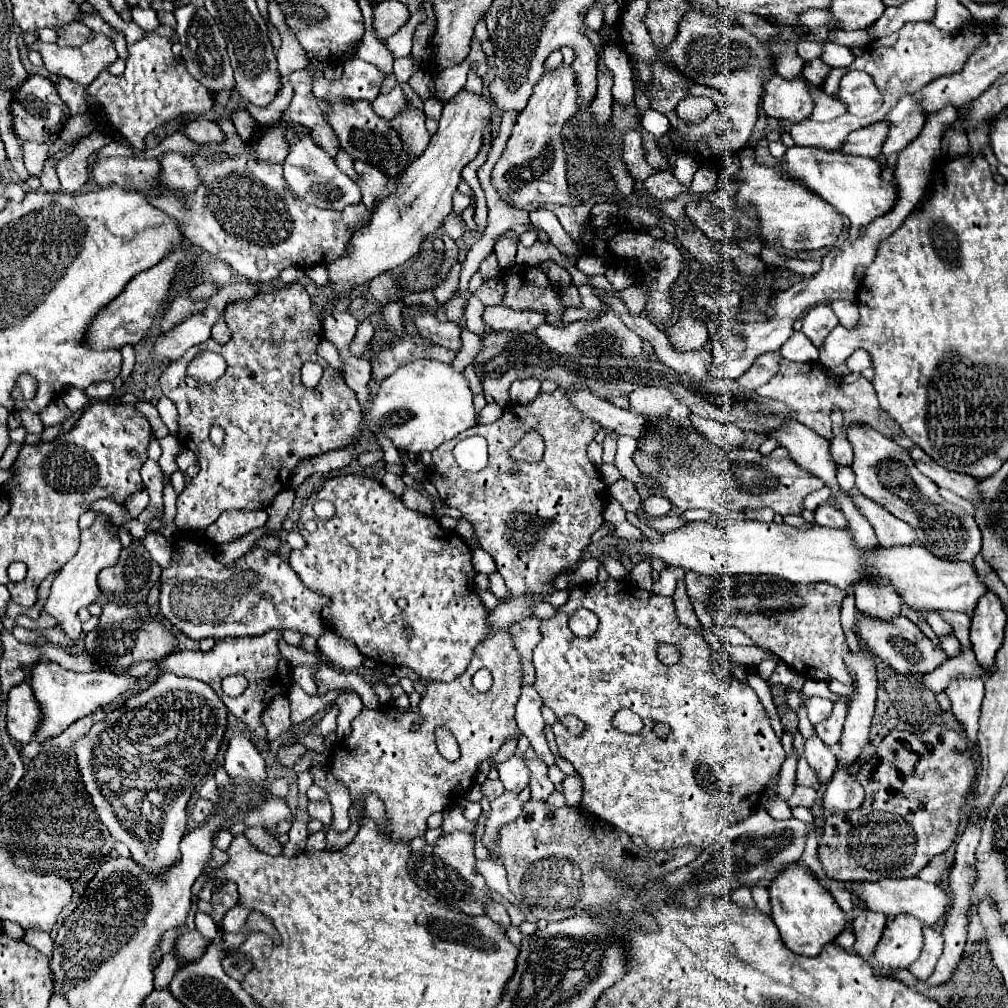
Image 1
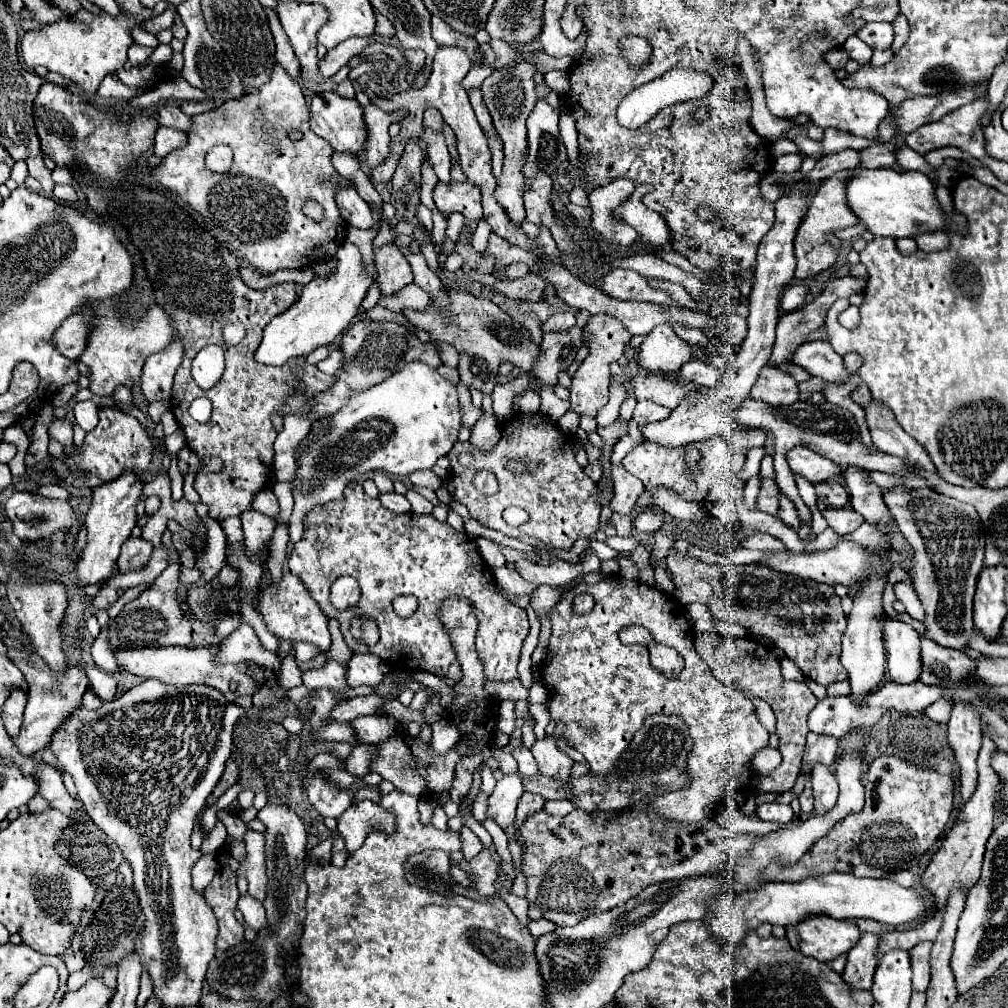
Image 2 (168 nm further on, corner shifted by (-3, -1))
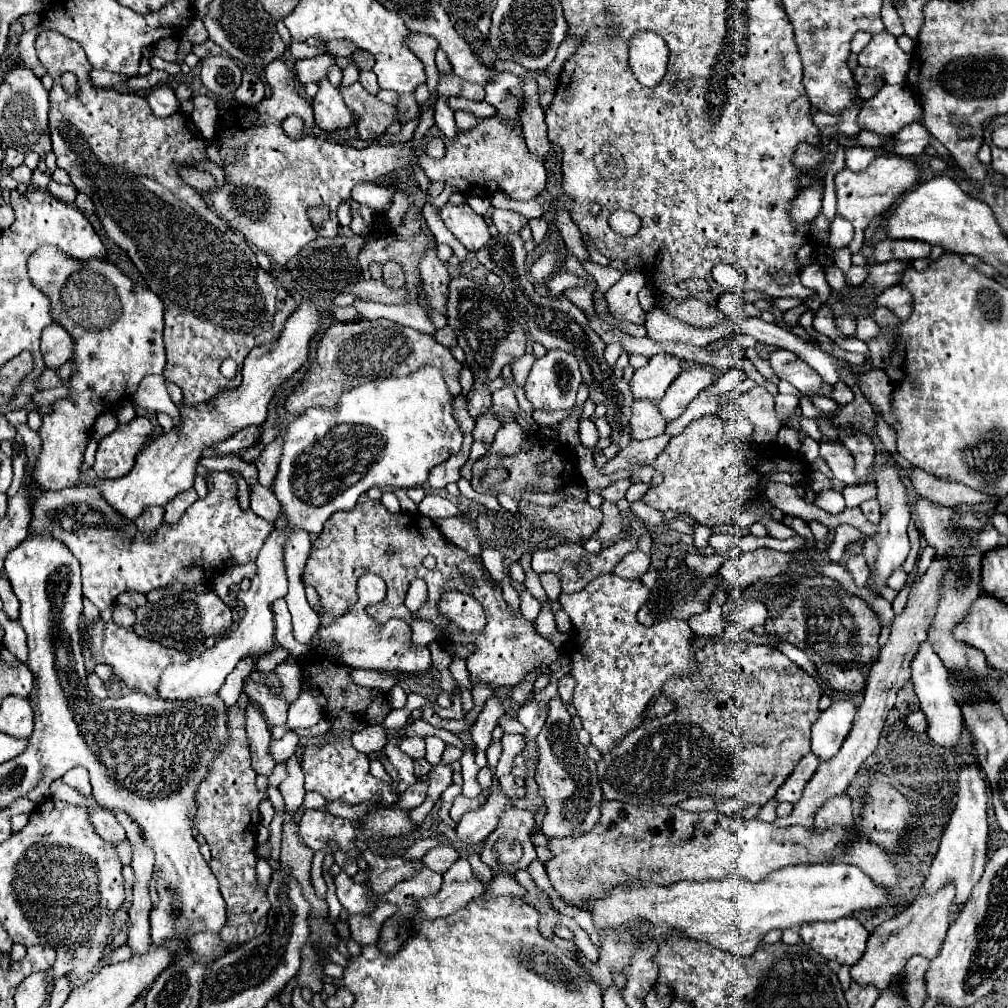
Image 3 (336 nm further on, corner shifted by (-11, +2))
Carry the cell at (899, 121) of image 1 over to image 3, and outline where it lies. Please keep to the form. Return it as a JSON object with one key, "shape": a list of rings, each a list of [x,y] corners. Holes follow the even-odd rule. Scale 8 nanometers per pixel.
{"shape":[[[849,146],[849,148],[845,148],[845,164],[853,172],[865,170],[875,156],[877,154],[871,148],[863,148],[863,146]]]}

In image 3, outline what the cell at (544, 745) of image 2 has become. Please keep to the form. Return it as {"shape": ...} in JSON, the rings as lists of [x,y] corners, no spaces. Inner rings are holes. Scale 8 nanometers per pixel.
{"shape":[[[555,696],[549,702],[549,716],[543,730],[537,736],[539,744],[539,766],[535,774],[535,782],[539,786],[539,796],[545,800],[547,814],[543,818],[541,830],[547,838],[565,838],[565,836],[581,836],[593,826],[597,826],[601,818],[601,786],[595,772],[595,762],[587,758],[585,746],[577,738],[577,730],[571,722],[567,706],[561,696]]]}

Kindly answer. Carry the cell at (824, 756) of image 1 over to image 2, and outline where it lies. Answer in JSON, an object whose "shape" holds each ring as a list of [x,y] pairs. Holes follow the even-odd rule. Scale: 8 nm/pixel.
{"shape":[[[815,765],[811,771],[811,783],[813,783],[813,799],[815,799],[813,813],[829,811],[835,805],[837,795],[839,795],[839,787],[837,787],[831,767]]]}

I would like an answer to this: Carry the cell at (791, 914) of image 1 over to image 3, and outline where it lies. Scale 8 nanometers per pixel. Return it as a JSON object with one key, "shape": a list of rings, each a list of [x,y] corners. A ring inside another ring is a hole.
{"shape":[[[839,918],[833,922],[811,922],[799,930],[803,942],[817,954],[837,964],[853,966],[865,952],[869,932],[855,918]]]}

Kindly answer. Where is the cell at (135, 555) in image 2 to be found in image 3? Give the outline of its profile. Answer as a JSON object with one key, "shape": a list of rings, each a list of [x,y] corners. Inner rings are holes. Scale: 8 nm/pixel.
{"shape":[[[149,506],[149,510],[145,510],[145,514],[141,514],[141,518],[137,518],[135,524],[143,534],[151,536],[155,532],[155,528],[163,522],[163,514],[165,514],[163,506],[161,508],[159,506]]]}

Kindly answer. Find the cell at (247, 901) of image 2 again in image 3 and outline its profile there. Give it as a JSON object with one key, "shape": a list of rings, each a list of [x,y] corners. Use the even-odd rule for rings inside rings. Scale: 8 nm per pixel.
{"shape":[[[259,858],[259,862],[257,862],[257,876],[259,876],[259,880],[265,884],[265,886],[269,886],[269,880],[271,880],[271,866],[269,866],[269,862],[265,860],[265,858]]]}

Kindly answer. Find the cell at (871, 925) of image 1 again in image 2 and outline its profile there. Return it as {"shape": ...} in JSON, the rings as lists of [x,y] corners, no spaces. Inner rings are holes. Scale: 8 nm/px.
{"shape":[[[863,933],[857,945],[847,953],[847,967],[843,971],[843,979],[857,987],[869,989],[873,983],[875,967],[877,967],[877,945],[879,937],[875,933]]]}

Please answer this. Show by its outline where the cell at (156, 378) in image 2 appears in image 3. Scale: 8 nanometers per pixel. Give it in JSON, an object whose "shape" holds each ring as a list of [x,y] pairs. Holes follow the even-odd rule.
{"shape":[[[163,374],[159,376],[147,376],[141,386],[137,388],[137,394],[133,394],[131,404],[135,408],[145,408],[145,410],[153,410],[153,412],[165,412],[169,414],[175,422],[177,422],[177,406],[173,404],[173,400],[169,398],[167,390],[165,390],[165,378]]]}

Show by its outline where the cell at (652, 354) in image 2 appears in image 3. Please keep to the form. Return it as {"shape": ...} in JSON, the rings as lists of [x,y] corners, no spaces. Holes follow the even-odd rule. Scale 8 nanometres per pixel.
{"shape":[[[655,354],[649,364],[635,370],[629,386],[635,400],[661,400],[669,384],[679,376],[681,360],[671,354]]]}

